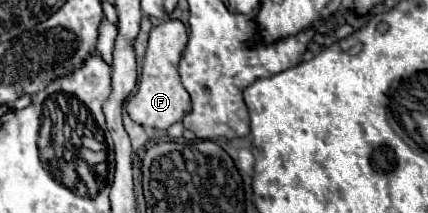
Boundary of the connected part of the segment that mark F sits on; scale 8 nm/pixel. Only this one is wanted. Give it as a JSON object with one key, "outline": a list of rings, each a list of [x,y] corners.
{"outline":[[[170,18],[150,30],[146,56],[142,64],[142,76],[138,82],[138,92],[132,94],[126,102],[126,110],[134,122],[142,126],[166,130],[174,122],[180,122],[184,114],[190,110],[190,96],[186,88],[182,86],[180,74],[178,74],[178,62],[180,62],[186,42],[188,42],[188,34],[180,20]]]}

